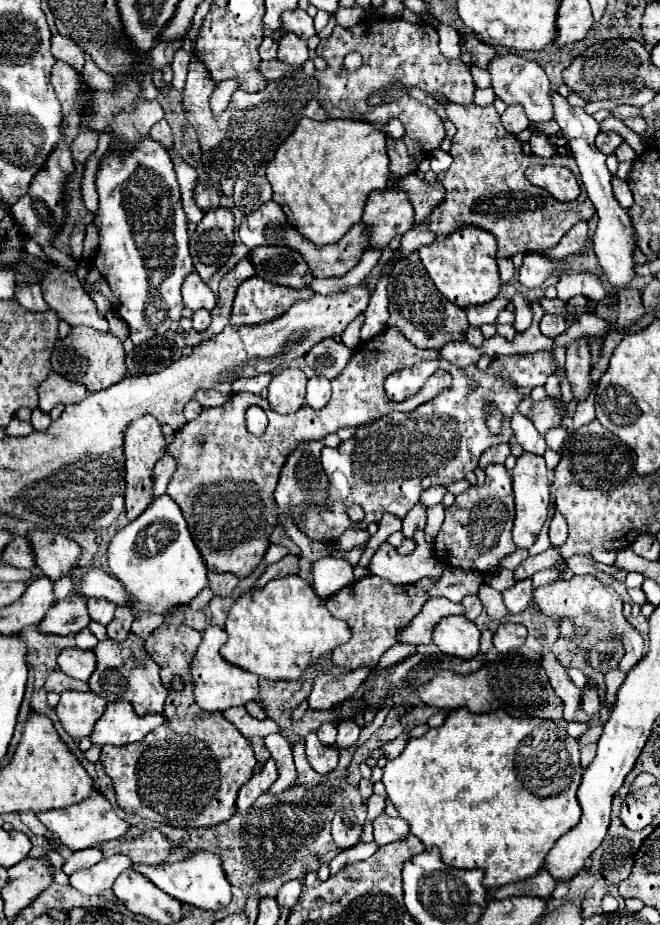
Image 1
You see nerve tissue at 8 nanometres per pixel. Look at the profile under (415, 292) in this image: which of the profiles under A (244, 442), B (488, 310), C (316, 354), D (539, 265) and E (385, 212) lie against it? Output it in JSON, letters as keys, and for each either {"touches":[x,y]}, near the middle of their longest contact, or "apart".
{"A":{"touches":[405,336]},"B":{"touches":[467,317]},"C":"apart","D":"apart","E":"apart"}

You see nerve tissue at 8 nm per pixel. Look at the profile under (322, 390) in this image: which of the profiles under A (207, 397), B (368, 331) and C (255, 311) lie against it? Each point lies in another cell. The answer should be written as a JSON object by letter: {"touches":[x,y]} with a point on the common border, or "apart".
{"A":"apart","B":"apart","C":"apart"}

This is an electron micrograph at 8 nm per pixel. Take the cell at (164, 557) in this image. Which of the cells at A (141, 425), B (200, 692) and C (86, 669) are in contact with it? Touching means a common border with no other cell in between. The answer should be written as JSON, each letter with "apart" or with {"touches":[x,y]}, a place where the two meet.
{"A":{"touches":[144,511]},"B":"apart","C":"apart"}

